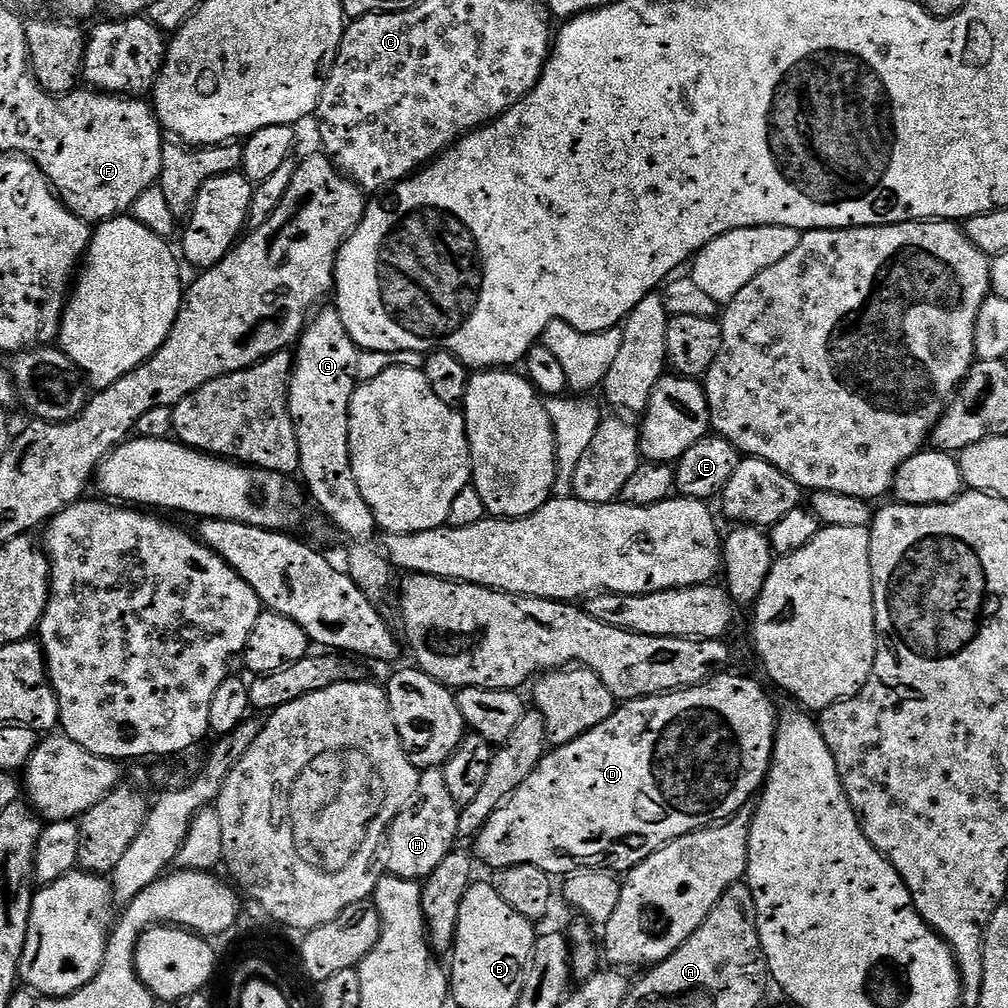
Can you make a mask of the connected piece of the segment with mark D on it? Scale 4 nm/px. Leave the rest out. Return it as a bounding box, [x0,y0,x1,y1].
[474,674,778,878]

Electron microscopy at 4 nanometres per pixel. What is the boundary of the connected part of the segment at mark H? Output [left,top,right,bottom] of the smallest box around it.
[386,768,458,882]

